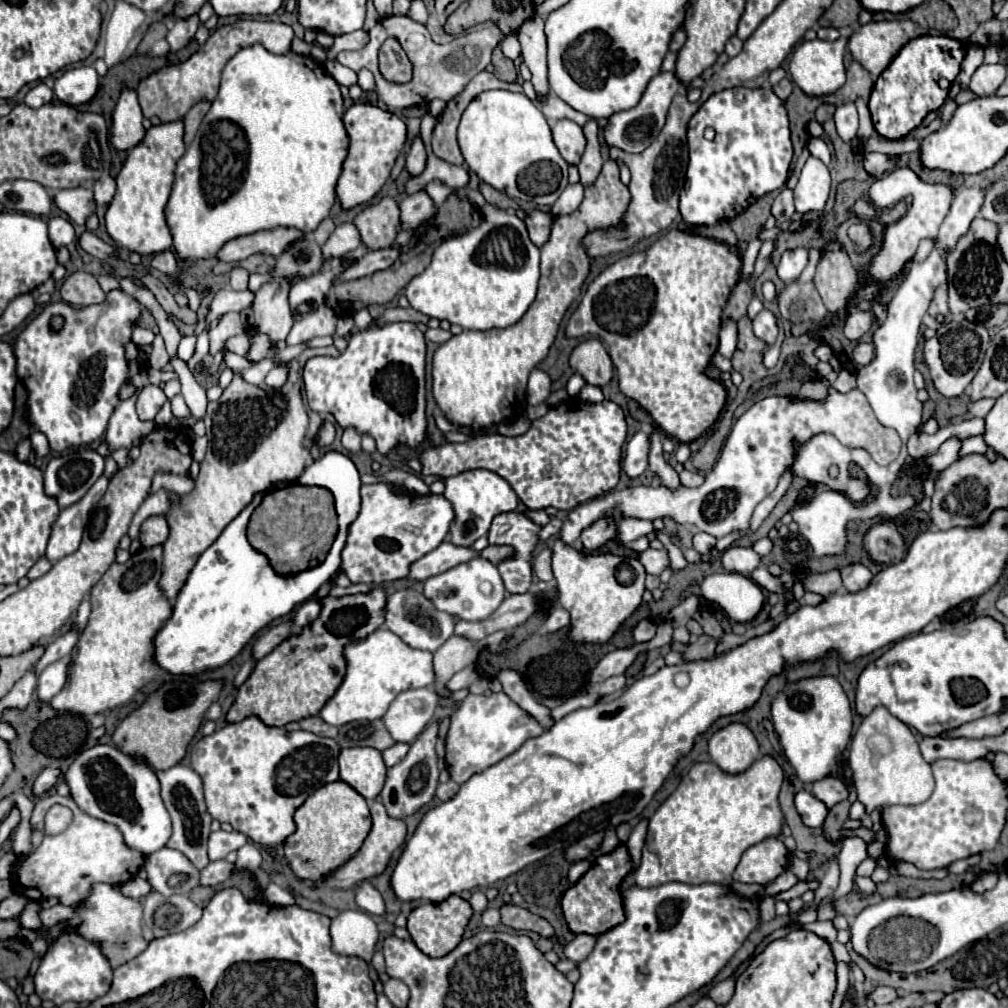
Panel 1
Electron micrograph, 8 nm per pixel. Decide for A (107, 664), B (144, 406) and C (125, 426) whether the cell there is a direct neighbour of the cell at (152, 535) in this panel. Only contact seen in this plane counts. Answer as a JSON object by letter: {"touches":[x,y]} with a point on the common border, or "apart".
{"A":{"touches":[152,546]},"B":"apart","C":"apart"}

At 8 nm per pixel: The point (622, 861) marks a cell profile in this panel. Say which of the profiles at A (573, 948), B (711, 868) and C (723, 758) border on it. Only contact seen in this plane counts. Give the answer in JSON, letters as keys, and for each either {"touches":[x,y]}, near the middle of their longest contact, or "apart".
{"A":{"touches":[586,933]},"B":{"touches":[623,879]},"C":"apart"}

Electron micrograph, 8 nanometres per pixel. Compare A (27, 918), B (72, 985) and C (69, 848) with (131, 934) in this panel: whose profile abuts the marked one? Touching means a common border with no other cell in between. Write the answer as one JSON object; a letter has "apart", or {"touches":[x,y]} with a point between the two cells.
{"A":{"touches":[39,917]},"B":{"touches":[97,942]},"C":{"touches":[90,894]}}

